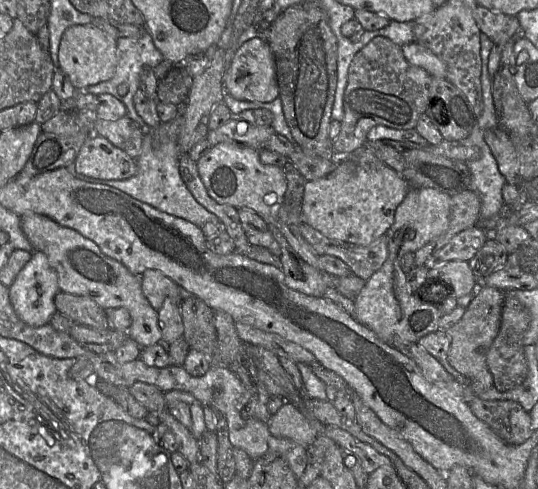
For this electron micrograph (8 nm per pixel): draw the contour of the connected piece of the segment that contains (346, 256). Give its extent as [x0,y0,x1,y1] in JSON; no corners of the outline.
[299,223,388,281]

